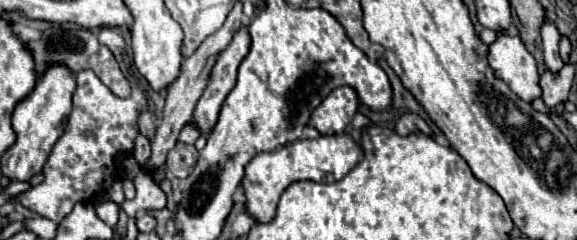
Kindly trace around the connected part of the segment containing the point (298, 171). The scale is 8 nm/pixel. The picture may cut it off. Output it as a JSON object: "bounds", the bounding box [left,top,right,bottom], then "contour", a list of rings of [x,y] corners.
{"bounds":[244,133,362,223],"contour":[[[348,133],[330,135],[330,137],[316,137],[316,139],[298,139],[288,143],[272,153],[258,153],[250,165],[246,167],[244,175],[244,189],[246,189],[246,209],[254,217],[254,221],[270,223],[276,215],[276,207],[280,201],[282,191],[302,179],[314,179],[320,183],[334,183],[340,181],[360,159],[362,147],[356,143]]]}

